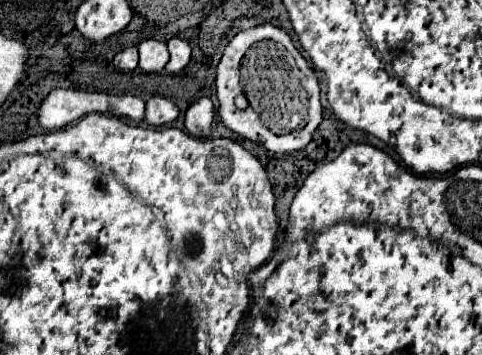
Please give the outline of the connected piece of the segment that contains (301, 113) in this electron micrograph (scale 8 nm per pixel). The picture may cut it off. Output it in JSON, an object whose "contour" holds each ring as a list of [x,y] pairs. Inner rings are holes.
{"contour":[[[264,22],[260,26],[248,28],[248,30],[240,30],[226,46],[222,60],[216,68],[216,96],[218,96],[218,116],[220,120],[238,136],[252,140],[252,142],[260,142],[264,144],[268,150],[272,152],[296,152],[300,148],[304,148],[310,140],[314,130],[318,128],[318,124],[322,122],[322,106],[320,106],[320,88],[318,88],[318,78],[314,74],[314,70],[308,66],[308,62],[304,60],[304,56],[296,50],[296,46],[292,44],[290,36],[270,24]],[[238,94],[244,94],[248,98],[248,108],[240,110],[234,104],[234,98]]]}

